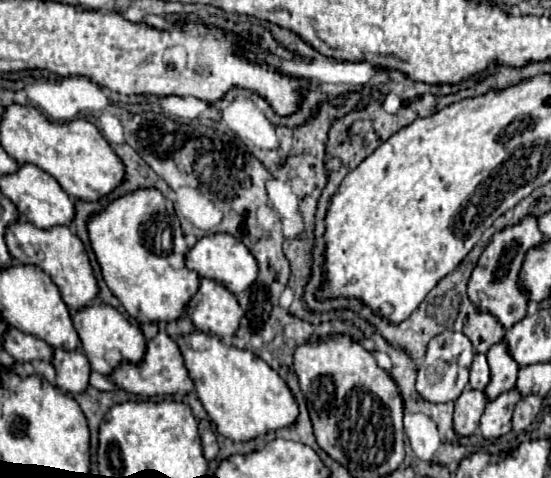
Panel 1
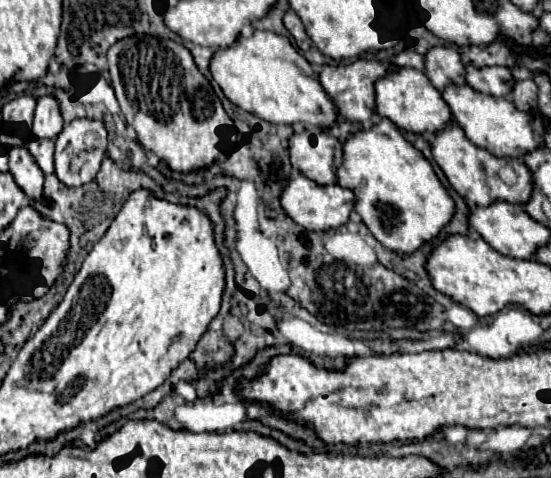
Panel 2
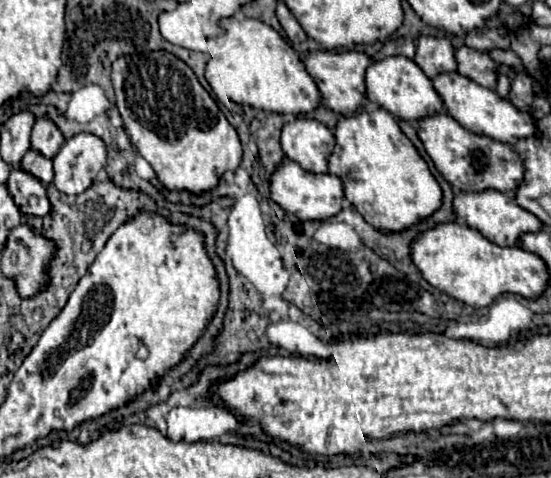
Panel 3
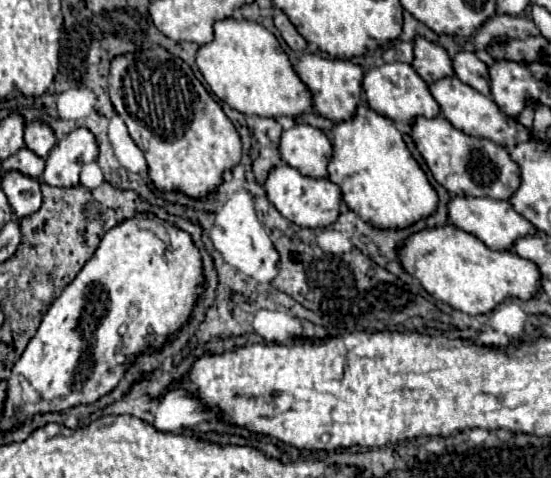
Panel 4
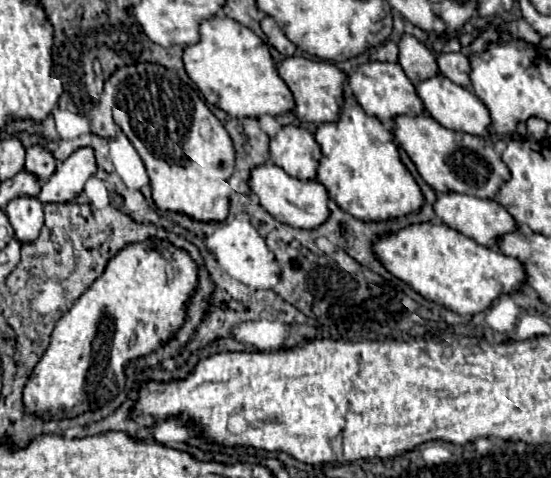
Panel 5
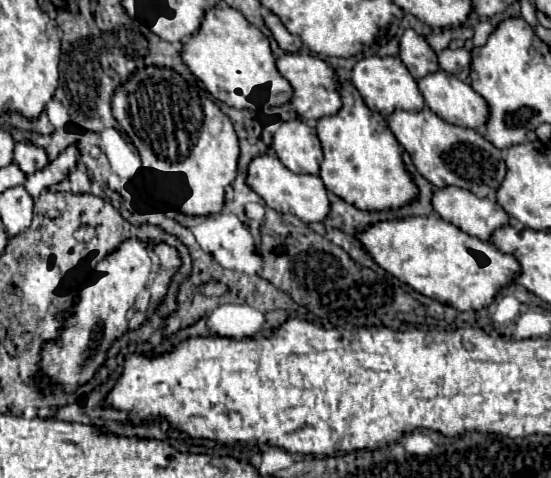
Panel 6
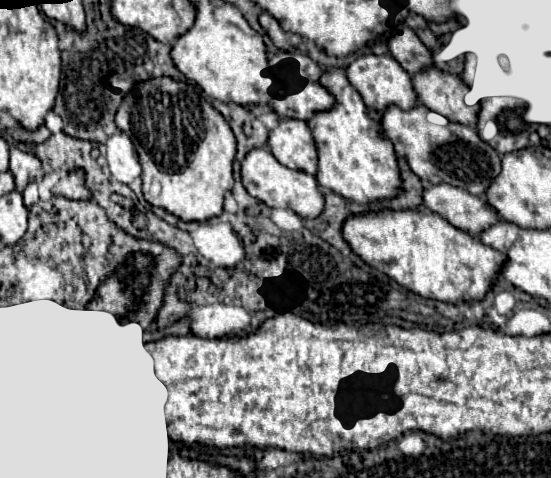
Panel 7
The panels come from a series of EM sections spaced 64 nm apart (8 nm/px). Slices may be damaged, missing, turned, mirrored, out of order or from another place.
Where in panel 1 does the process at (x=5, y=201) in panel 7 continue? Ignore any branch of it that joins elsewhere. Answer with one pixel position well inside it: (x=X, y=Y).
(x=504, y=368)

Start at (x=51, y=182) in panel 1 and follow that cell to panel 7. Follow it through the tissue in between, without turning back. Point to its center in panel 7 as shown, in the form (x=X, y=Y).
(x=457, y=206)

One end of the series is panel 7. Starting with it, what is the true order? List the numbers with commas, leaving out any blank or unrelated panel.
7, 6, 5, 4, 3, 2, 1

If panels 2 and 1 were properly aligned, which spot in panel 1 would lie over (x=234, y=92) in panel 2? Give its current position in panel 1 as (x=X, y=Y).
(x=286, y=391)

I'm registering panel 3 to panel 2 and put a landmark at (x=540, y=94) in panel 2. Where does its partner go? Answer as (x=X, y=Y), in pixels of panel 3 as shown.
(x=537, y=86)

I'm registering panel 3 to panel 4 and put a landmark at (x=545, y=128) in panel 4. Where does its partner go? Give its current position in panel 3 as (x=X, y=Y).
(x=542, y=120)

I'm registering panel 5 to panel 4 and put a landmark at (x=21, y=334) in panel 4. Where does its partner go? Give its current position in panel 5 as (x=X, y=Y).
(x=29, y=349)

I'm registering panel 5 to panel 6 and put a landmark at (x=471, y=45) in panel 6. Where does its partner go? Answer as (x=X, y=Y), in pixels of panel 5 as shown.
(x=463, y=46)

